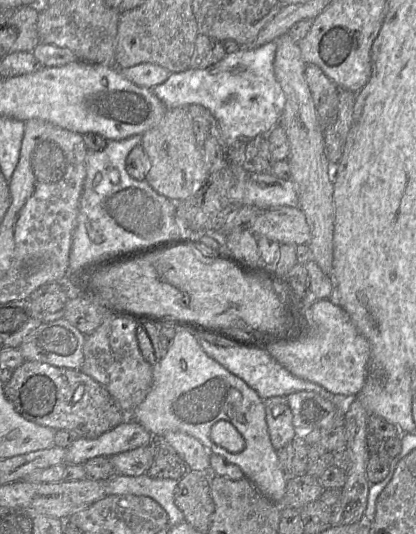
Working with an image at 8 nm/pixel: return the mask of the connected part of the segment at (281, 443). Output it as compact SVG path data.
M285 396L265 399L264 406L271 444L275 450L280 450L298 435L292 412Z

